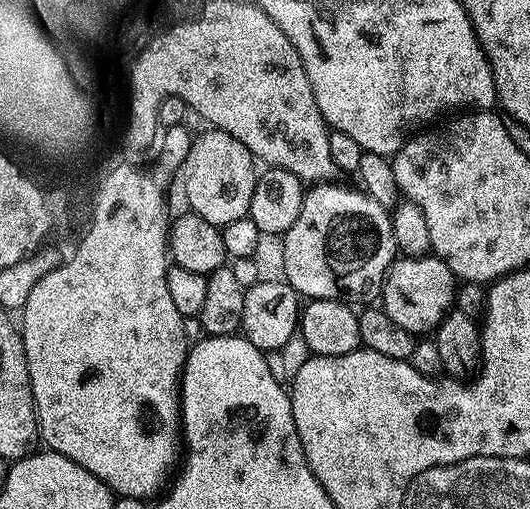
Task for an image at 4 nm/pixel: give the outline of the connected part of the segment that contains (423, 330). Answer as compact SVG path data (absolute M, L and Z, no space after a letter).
M402 256L390 265L390 271L382 281L380 308L392 321L400 324L400 328L415 336L426 336L437 330L450 313L455 305L455 291L454 273L442 258Z

